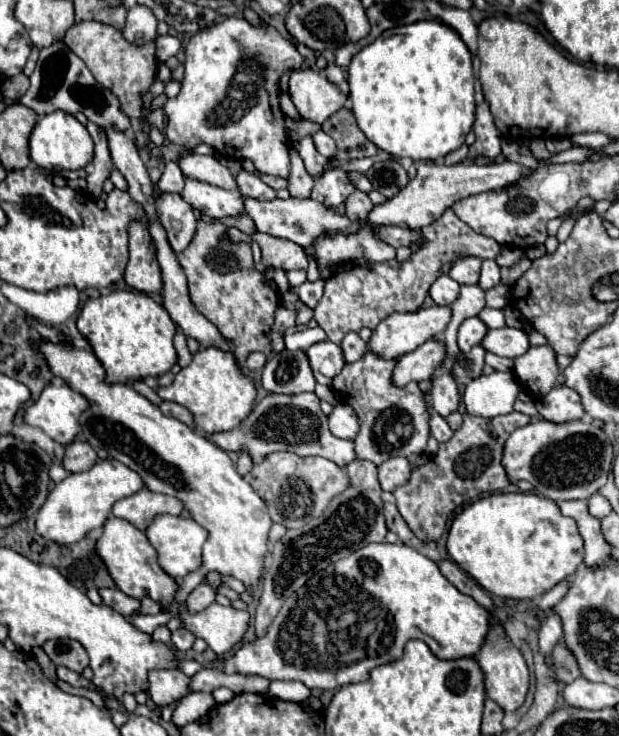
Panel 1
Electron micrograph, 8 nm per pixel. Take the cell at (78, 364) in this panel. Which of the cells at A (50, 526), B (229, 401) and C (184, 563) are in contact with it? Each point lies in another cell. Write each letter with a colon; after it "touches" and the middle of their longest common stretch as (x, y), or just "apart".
A: touches (130, 468)
B: touches (200, 432)
C: touches (202, 547)

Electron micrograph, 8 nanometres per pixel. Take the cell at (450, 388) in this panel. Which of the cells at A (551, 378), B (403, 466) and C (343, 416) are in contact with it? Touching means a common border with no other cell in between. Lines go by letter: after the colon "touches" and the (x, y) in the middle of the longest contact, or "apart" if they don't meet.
A: apart
B: apart
C: apart

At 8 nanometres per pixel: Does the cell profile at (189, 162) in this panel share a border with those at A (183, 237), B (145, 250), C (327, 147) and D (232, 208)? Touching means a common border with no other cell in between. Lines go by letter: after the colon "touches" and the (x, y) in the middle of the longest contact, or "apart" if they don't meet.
A: apart
B: apart
C: apart
D: touches (211, 184)

